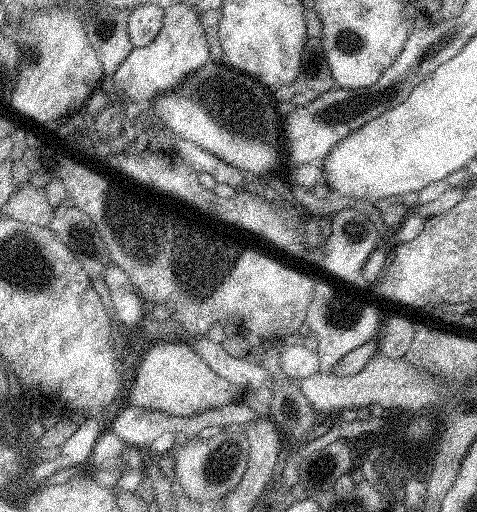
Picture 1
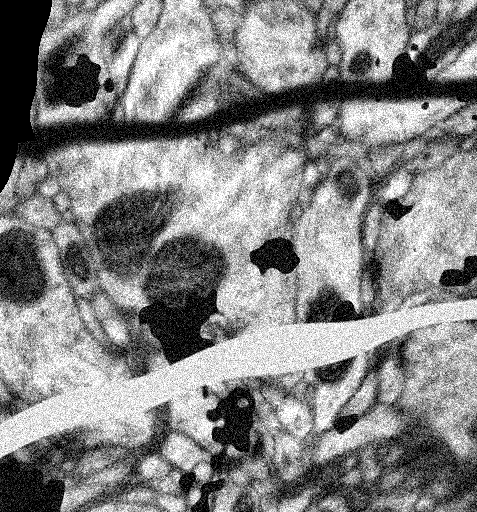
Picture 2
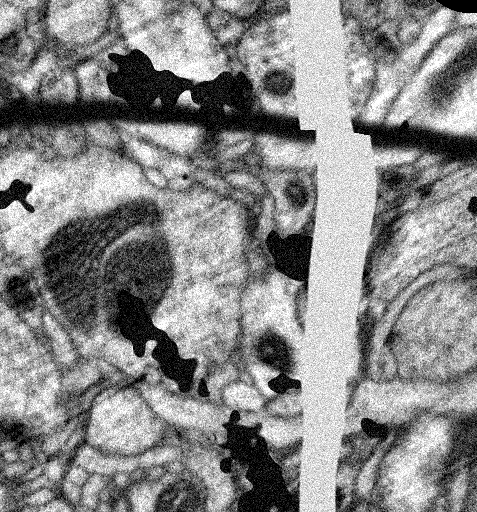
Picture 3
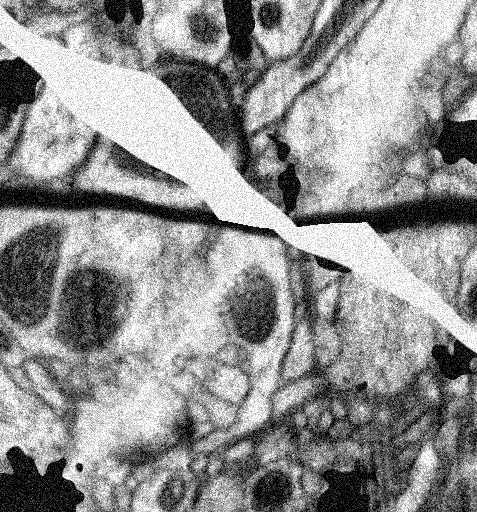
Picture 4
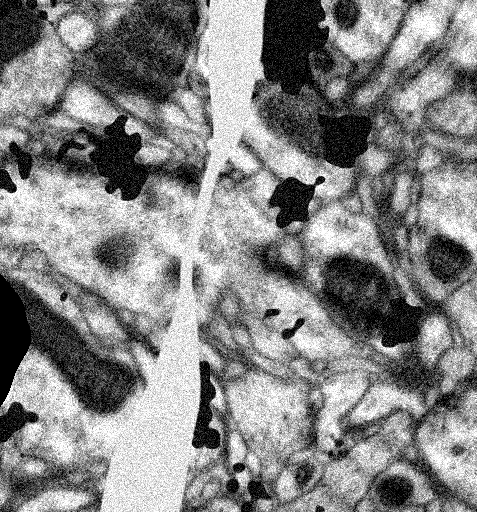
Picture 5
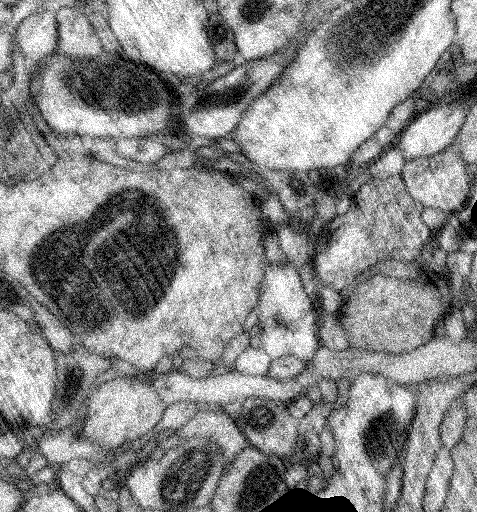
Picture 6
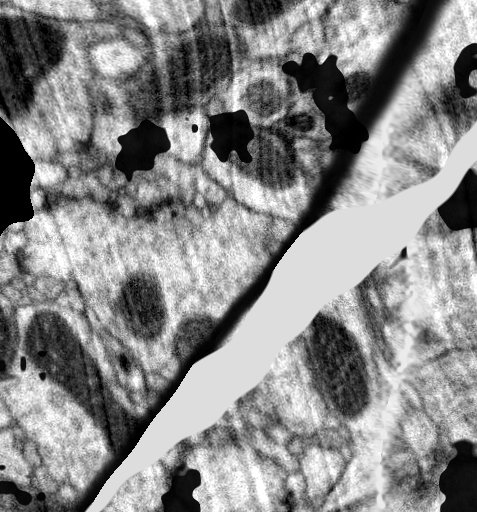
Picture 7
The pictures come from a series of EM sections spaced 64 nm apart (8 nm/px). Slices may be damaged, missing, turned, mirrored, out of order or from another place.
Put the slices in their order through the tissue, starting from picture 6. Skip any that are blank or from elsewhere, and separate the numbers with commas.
6, 3, 1, 2, 4, 7, 5

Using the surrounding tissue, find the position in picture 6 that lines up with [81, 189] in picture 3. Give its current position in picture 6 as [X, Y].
[55, 200]

